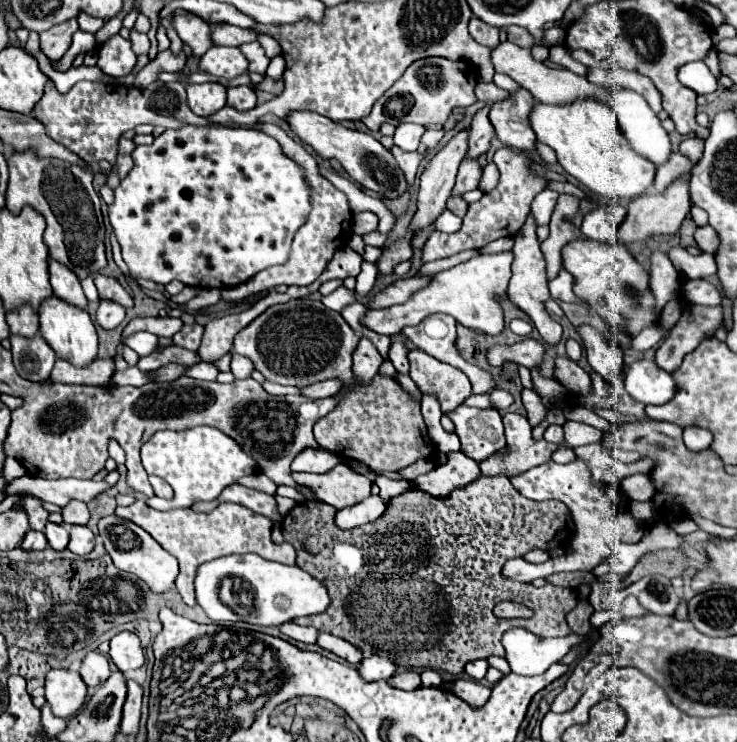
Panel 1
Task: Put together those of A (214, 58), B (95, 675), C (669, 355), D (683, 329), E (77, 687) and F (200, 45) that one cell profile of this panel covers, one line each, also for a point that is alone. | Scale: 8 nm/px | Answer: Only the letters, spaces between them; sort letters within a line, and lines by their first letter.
A
B
C D
E
F

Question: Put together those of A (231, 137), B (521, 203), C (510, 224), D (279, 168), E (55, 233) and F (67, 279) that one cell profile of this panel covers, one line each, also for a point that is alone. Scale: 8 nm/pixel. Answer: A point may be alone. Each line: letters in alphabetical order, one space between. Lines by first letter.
A D
B C
E
F

